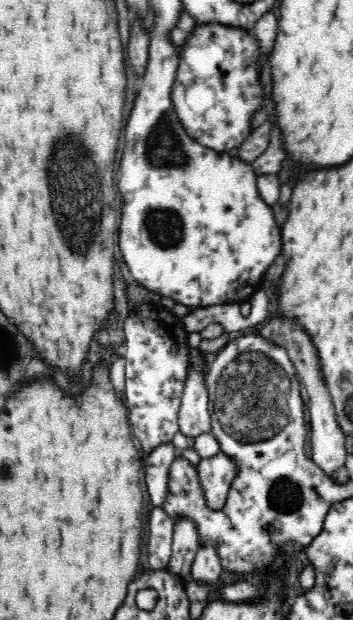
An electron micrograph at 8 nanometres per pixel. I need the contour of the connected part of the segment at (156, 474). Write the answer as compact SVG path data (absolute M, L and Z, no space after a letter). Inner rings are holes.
M166 441L143 458L143 474L150 500L155 507L162 507L168 490L168 471L176 458L176 450L172 441Z

